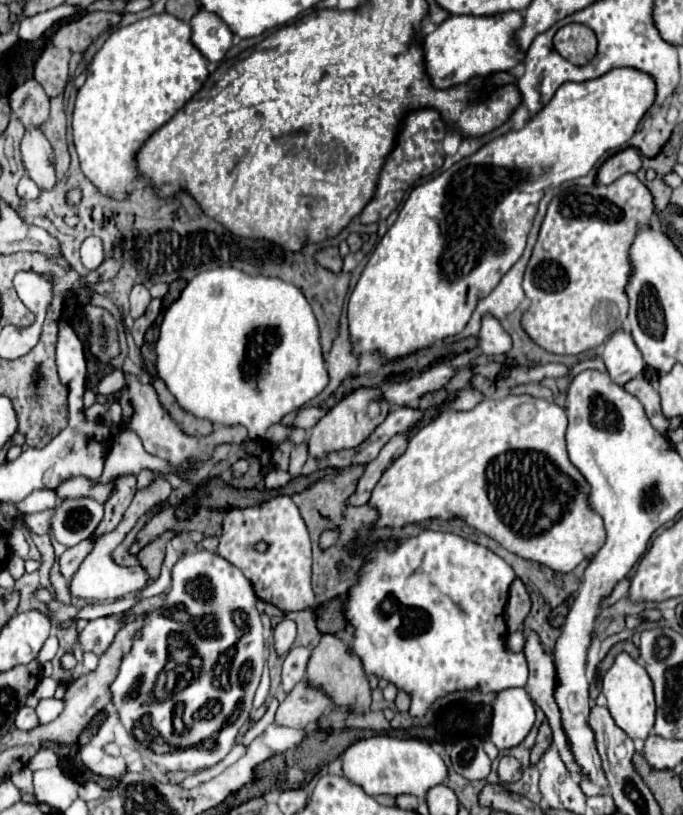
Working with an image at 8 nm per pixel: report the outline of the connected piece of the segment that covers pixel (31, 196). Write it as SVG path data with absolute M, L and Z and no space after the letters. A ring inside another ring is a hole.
M24 176L18 184L18 196L24 200L36 200L40 196L40 188L28 176Z

